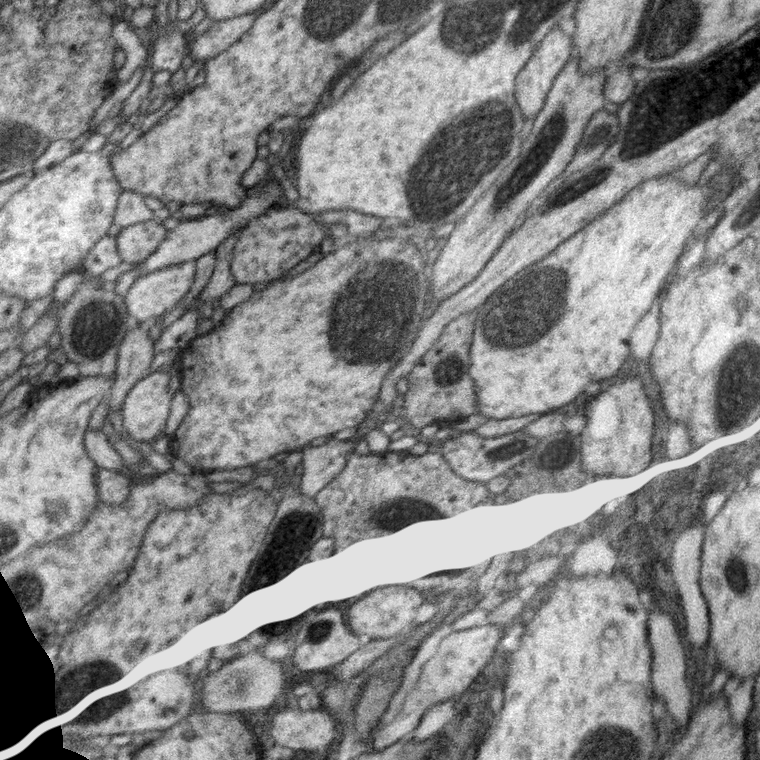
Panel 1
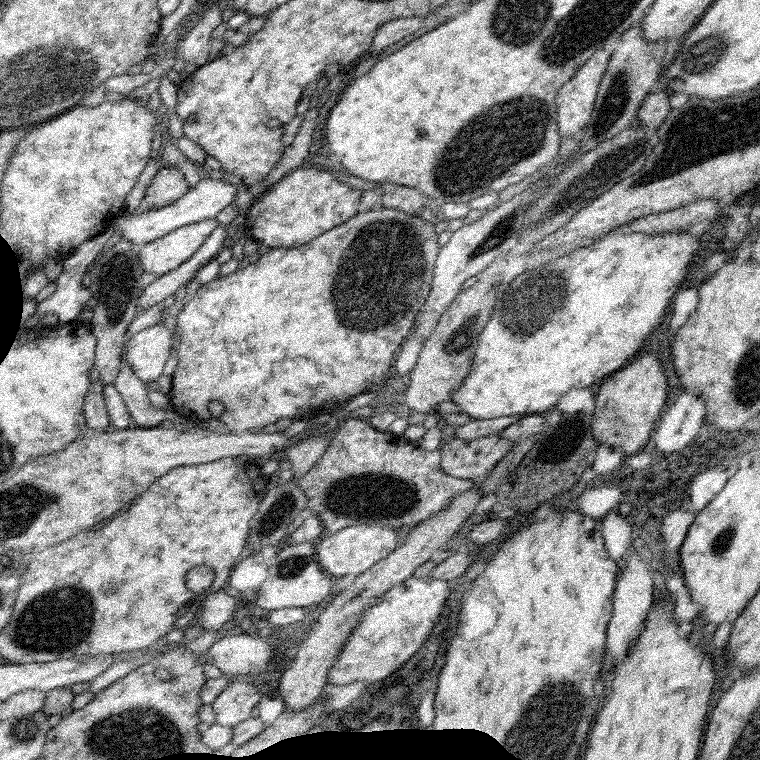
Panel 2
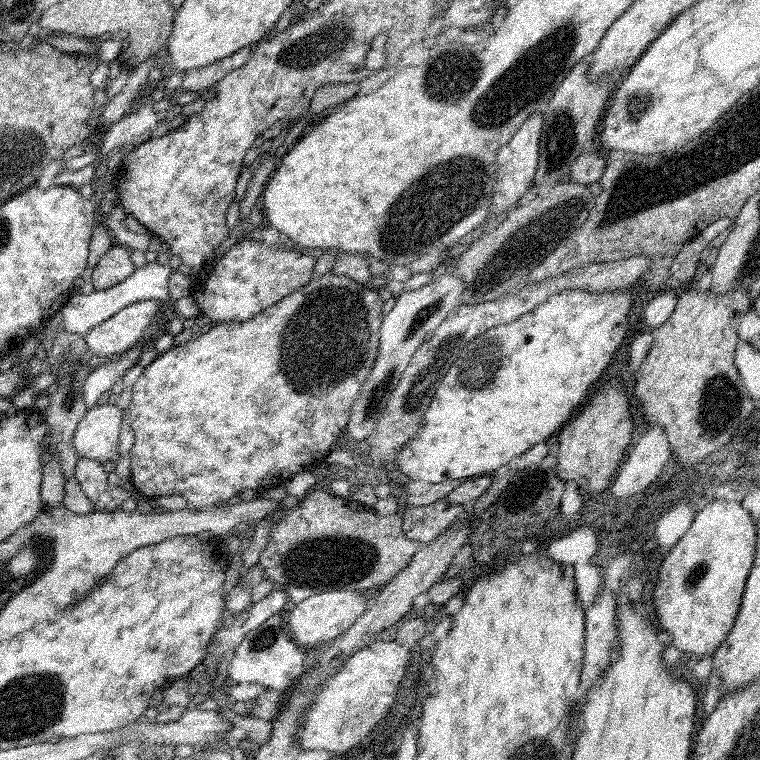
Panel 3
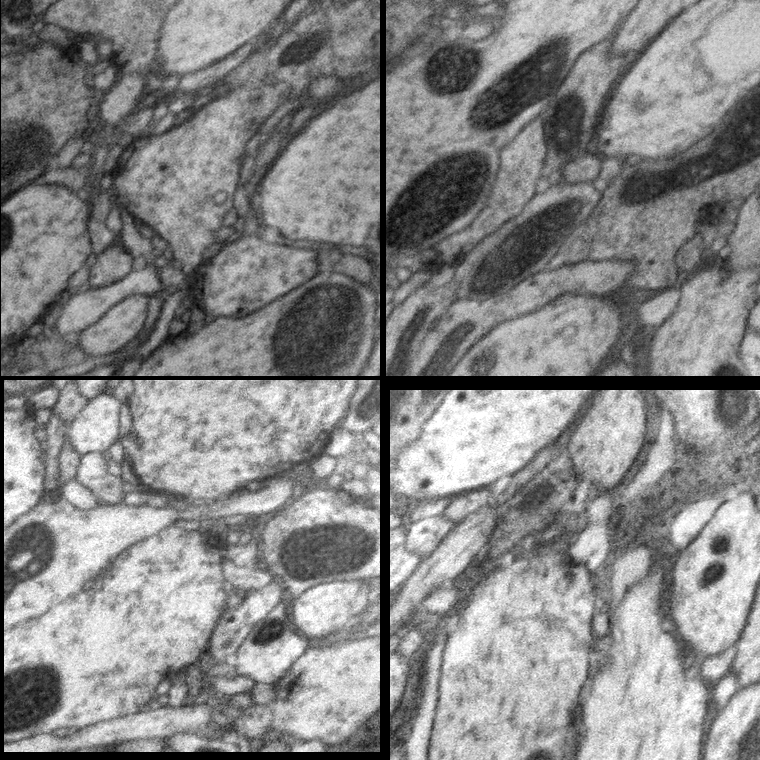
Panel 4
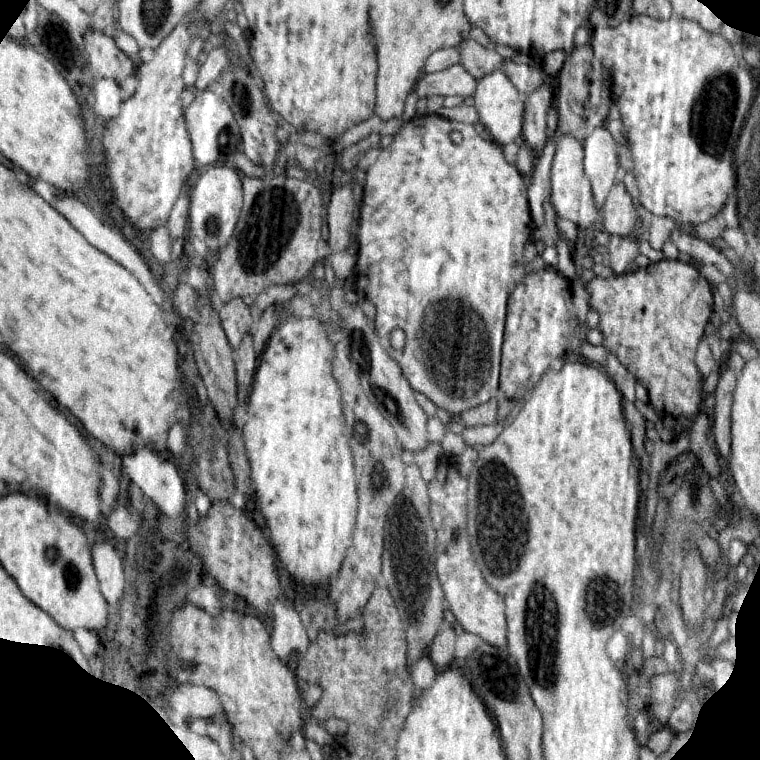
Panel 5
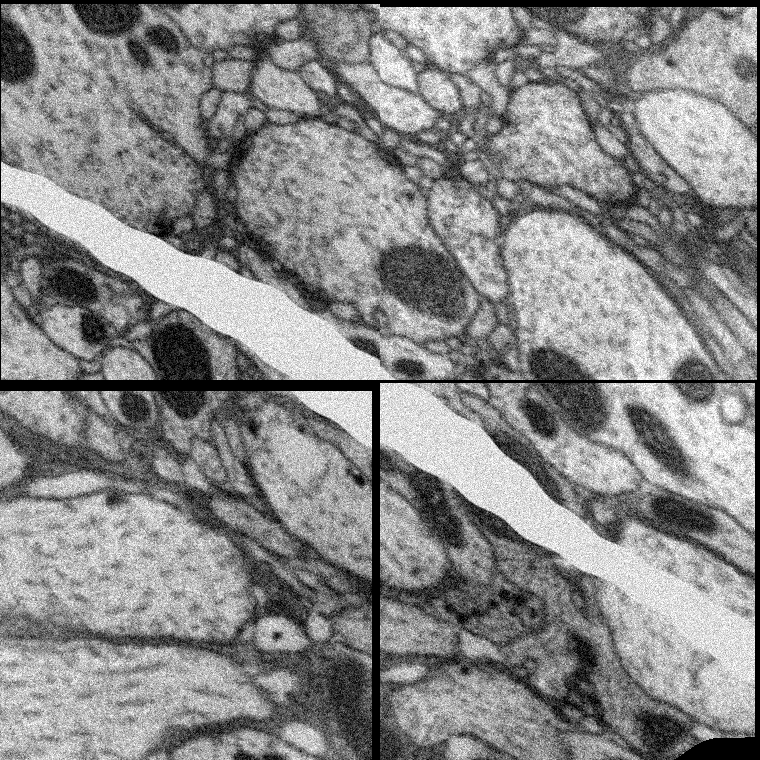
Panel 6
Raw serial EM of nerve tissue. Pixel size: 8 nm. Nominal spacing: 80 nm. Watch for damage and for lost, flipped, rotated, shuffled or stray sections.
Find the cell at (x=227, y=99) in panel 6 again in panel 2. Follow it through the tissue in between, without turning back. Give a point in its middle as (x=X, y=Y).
(x=143, y=414)

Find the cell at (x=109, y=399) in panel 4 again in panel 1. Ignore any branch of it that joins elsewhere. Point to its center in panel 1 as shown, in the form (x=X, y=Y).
(x=146, y=410)

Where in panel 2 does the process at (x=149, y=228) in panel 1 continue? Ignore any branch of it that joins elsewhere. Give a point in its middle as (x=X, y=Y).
(x=169, y=186)

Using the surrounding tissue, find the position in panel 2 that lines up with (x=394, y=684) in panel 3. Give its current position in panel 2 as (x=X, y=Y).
(x=420, y=620)

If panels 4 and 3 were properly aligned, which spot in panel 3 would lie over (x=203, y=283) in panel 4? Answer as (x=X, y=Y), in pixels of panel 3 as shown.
(x=202, y=287)

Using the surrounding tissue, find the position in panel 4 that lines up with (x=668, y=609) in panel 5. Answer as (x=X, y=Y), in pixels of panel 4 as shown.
(x=416, y=8)

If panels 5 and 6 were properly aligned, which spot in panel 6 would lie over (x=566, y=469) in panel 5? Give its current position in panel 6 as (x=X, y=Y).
(x=585, y=309)

